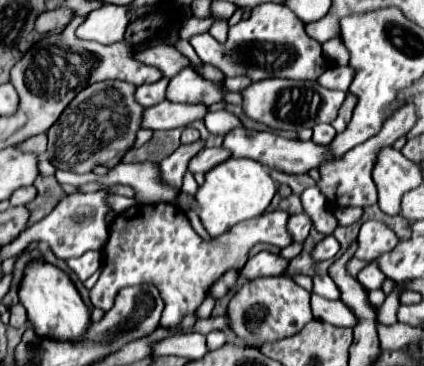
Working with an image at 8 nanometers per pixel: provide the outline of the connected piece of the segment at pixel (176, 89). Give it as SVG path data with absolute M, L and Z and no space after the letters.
M184 68L170 80L166 98L172 102L202 102L212 106L214 102L224 100L226 94L228 88L224 84L204 80L192 68Z

